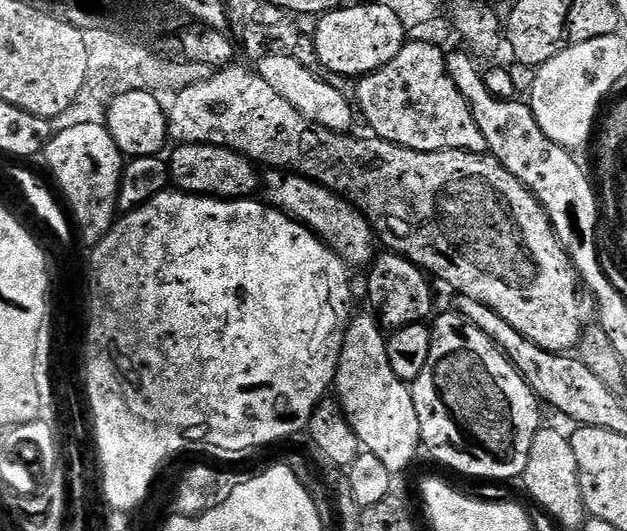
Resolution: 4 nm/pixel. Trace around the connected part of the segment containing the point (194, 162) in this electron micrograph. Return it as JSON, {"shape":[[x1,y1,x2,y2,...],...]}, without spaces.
{"shape":[[179,144,176,152,169,156,169,176,176,189,192,193,197,196,214,196,225,200,241,200,251,198,260,191,261,176,258,176,256,165,232,148,225,148,218,144]]}

